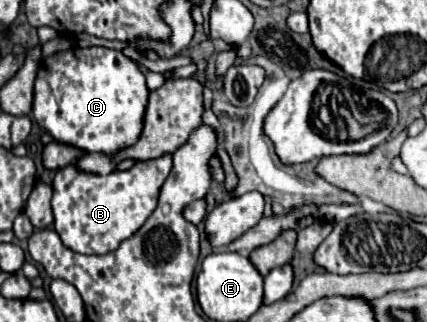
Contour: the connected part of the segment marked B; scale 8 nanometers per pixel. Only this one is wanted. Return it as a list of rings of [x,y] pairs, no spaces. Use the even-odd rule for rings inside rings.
[[[166,152],[156,160],[136,160],[130,170],[114,170],[104,176],[80,172],[74,164],[56,170],[52,188],[54,230],[62,244],[80,254],[106,254],[130,238],[154,212],[158,194],[172,170],[172,154]]]

